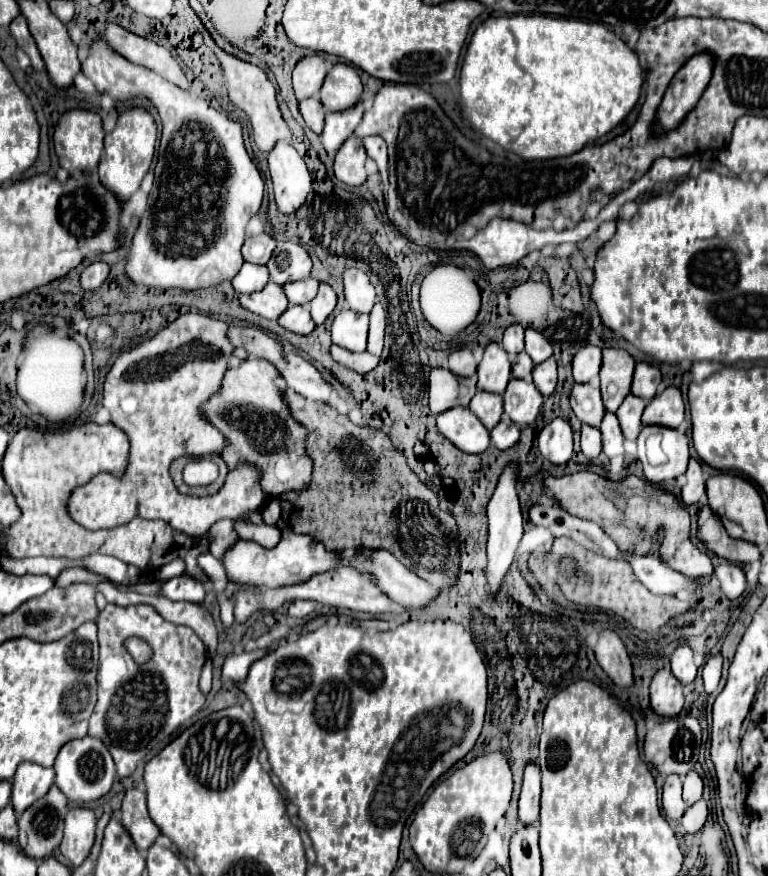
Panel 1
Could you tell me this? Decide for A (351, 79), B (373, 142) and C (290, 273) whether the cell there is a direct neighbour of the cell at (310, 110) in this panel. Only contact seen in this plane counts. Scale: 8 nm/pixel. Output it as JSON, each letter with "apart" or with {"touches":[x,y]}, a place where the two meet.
{"A":{"touches":[322,105]},"B":"apart","C":"apart"}

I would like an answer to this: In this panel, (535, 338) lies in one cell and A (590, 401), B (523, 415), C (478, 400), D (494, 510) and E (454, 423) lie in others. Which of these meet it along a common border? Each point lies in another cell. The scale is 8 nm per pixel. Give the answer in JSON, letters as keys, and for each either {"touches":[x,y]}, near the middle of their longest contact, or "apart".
{"A":"apart","B":"apart","C":"apart","D":"apart","E":"apart"}

